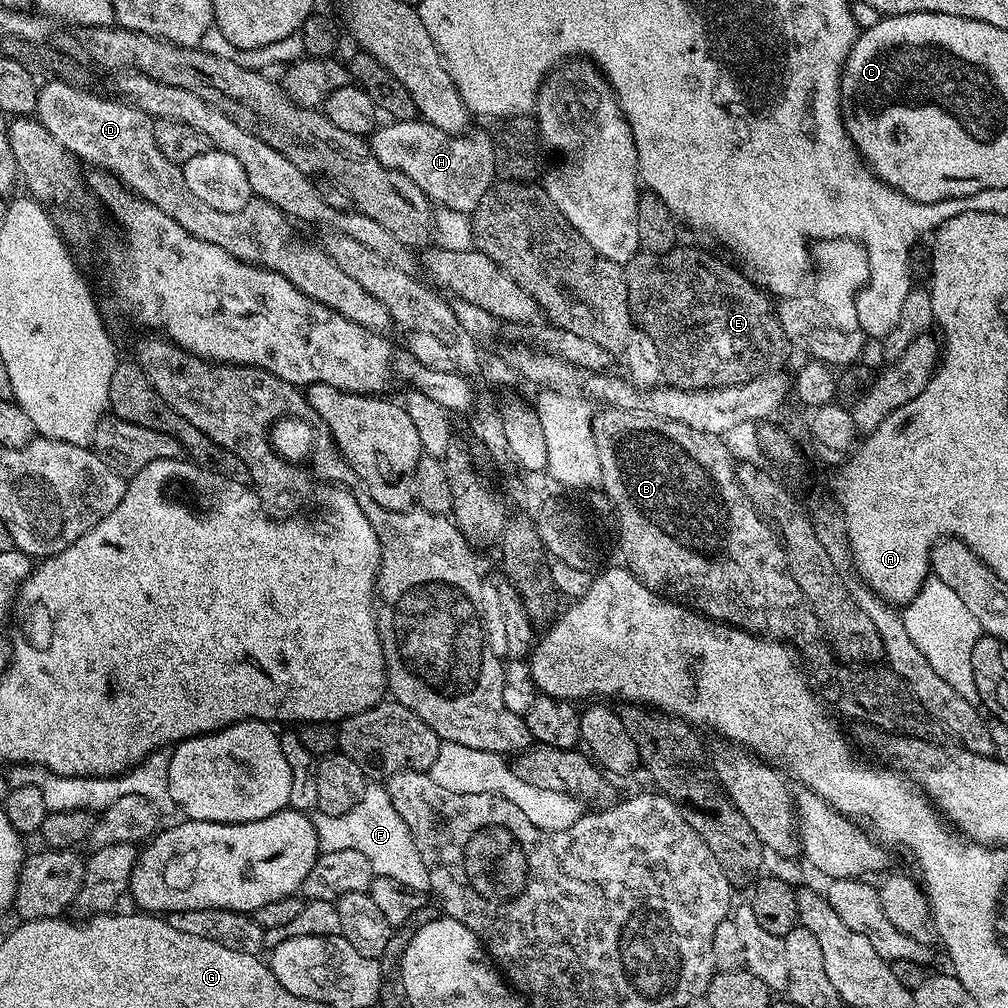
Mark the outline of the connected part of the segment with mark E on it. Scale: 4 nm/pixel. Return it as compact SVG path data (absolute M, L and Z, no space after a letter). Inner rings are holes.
M677 246L662 254L636 251L627 257L623 269L632 319L635 327L654 338L658 358L662 358L663 383L667 387L702 390L734 386L777 371L787 358L788 335L776 317L773 297L755 279L747 280L726 261L700 248Z

